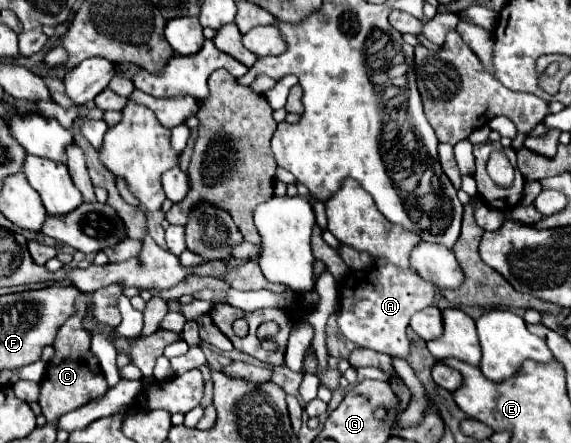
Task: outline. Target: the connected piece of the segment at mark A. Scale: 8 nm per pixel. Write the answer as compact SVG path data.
M371 261L369 267L361 271L351 271L339 285L339 293L339 329L349 341L365 349L385 353L389 357L407 359L409 339L405 331L409 319L415 311L421 311L431 305L435 287L433 283L423 281L415 271L403 271L385 261Z

